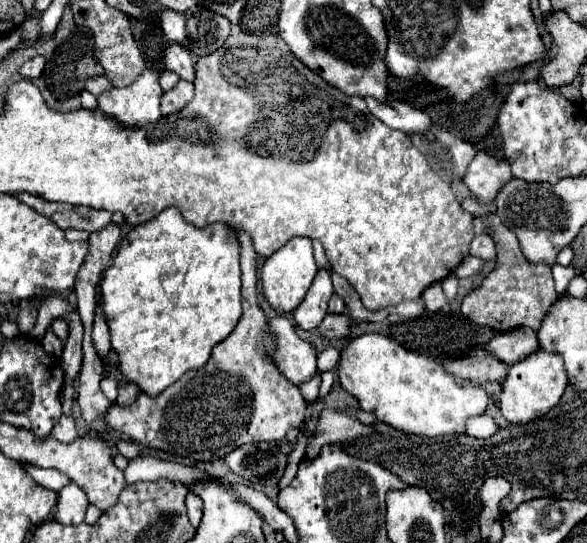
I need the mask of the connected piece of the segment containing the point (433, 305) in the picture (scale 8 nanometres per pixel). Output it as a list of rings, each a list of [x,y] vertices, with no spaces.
[[[441,283],[429,285],[429,287],[421,293],[421,299],[423,299],[423,303],[425,303],[425,307],[427,307],[429,311],[439,311],[439,309],[443,309],[443,307],[447,305],[447,299],[445,299],[445,295],[443,295],[443,291],[441,291]]]

